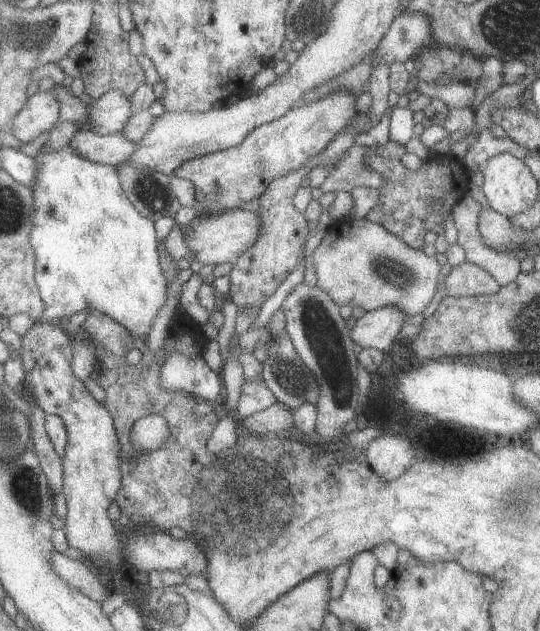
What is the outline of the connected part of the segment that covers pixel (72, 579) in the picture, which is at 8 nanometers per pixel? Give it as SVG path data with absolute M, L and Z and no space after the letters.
M52 550L49 566L62 583L77 591L81 596L86 596L98 604L106 600L111 602L111 594L106 596L106 592L102 592L98 574L83 561L67 558L62 553Z

